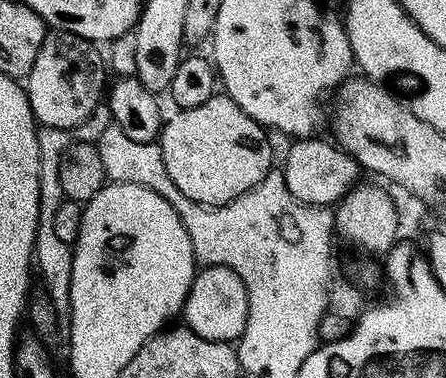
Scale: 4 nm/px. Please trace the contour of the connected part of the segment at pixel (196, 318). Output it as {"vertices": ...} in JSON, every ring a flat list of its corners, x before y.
{"vertices":[[205,265,197,272,184,300,183,324,193,329,202,339,235,343,240,340,248,318,248,296,242,279,230,267]]}

